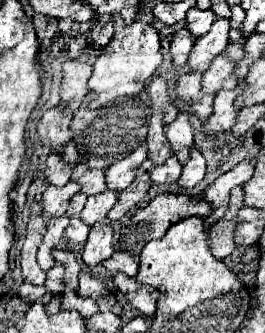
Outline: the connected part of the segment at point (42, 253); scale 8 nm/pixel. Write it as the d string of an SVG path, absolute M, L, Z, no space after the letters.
M43 241L37 252L37 262L38 264L43 264L42 268L50 268L53 266L49 261L49 256L51 256L51 251L55 249L58 244L43 244Z

